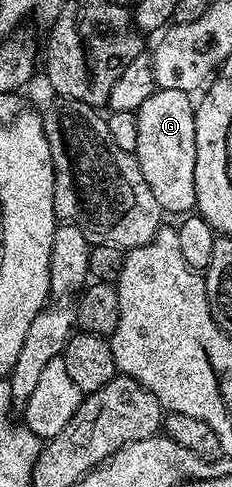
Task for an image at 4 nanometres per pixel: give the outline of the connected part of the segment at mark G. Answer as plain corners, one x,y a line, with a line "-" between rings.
156,89
149,97
145,97
145,101
141,101
138,111
134,112
137,129
136,149
133,152
135,160
139,163
141,169
141,177
145,177
145,185
149,185
149,189
153,193
153,197
157,197
157,205
160,212
167,213
172,211
175,217
182,216
184,213
190,212
195,207
195,109
196,104
191,103
192,96
181,89

